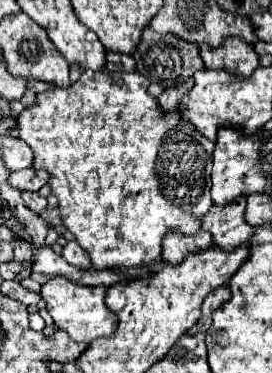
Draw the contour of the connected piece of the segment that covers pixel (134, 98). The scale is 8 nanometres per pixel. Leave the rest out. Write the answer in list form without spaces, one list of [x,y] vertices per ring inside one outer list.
[[[86,70],[80,80],[68,88],[50,88],[46,92],[40,92],[36,96],[36,102],[28,108],[24,108],[18,114],[18,132],[20,138],[34,150],[34,170],[46,170],[52,174],[50,178],[50,188],[52,194],[58,198],[58,208],[64,226],[76,236],[76,242],[90,254],[94,268],[116,268],[116,266],[140,266],[140,264],[150,264],[162,254],[162,240],[166,232],[170,230],[180,230],[184,234],[194,236],[200,230],[200,216],[210,210],[212,200],[210,200],[210,158],[214,150],[214,142],[210,142],[206,136],[202,136],[190,122],[184,122],[182,118],[182,106],[178,106],[172,112],[166,112],[158,106],[158,100],[148,94],[150,82],[142,78],[138,72],[92,72]]]

